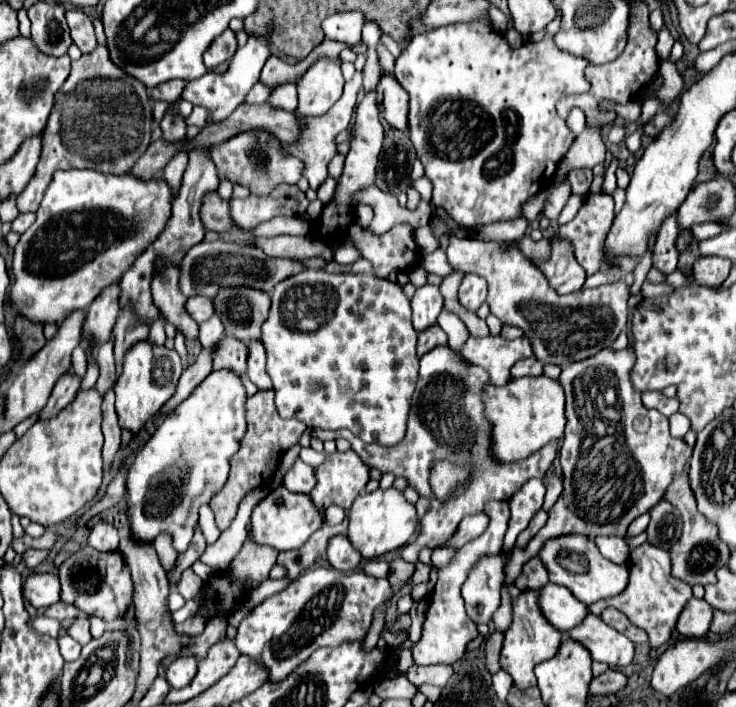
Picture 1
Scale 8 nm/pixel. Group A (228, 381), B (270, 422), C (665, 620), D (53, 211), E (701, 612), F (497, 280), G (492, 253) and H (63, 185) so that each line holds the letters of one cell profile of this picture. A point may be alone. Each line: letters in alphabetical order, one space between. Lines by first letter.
A
B
C
D H
E
F G

